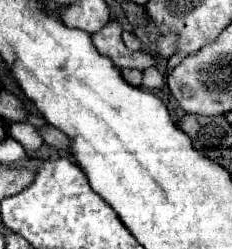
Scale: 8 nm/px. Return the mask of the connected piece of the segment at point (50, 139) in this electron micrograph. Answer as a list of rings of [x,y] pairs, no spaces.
[[[45,126],[45,128],[41,128],[39,130],[39,134],[43,136],[43,140],[47,142],[47,144],[51,144],[53,148],[57,148],[57,150],[71,150],[71,140],[69,140],[69,136],[65,136],[61,130],[57,130],[57,128],[53,128],[53,126]]]

